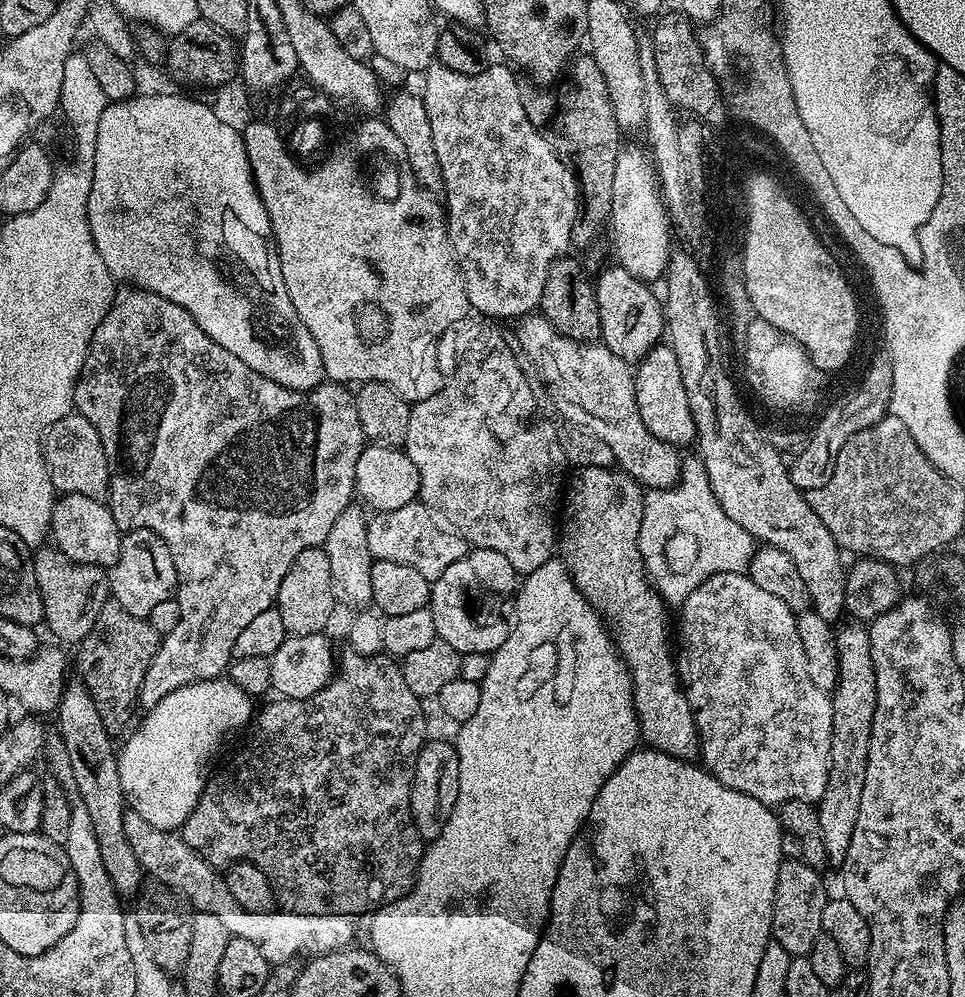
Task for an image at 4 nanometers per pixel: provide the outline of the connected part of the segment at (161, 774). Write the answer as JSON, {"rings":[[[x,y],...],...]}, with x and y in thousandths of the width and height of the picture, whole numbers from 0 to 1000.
{"rings":[[[225,680],[189,688],[152,711],[148,715],[149,723],[128,747],[123,747],[120,759],[132,809],[147,816],[147,820],[164,832],[182,835],[190,831],[216,785],[216,769],[228,745],[244,730],[253,725],[254,729],[262,721],[261,706],[262,699],[238,681]]]}

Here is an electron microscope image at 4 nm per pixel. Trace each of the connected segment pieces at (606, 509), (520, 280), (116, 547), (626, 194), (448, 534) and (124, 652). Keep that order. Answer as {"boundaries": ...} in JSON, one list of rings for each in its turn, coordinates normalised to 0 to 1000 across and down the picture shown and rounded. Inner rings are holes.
{"boundaries":[[[[638,467],[602,469],[596,476],[588,486],[587,501],[582,506],[582,525],[578,530],[579,561],[583,562],[593,577],[595,588],[608,600],[609,607],[624,619],[648,671],[655,678],[655,707],[663,725],[664,743],[670,749],[680,750],[704,762],[720,763],[725,756],[725,737],[721,735],[715,704],[711,704],[705,679],[701,677],[694,634],[692,638],[693,611],[676,589],[661,548],[668,490],[660,485],[656,477]]],[[[449,62],[438,73],[439,92],[437,99],[441,106],[441,114],[446,118],[446,130],[450,133],[450,150],[454,154],[454,166],[458,166],[460,191],[459,204],[462,206],[462,220],[464,222],[464,246],[468,248],[468,257],[473,266],[477,268],[477,278],[481,281],[481,290],[486,306],[493,309],[498,318],[526,321],[530,317],[542,319],[554,314],[560,307],[562,287],[566,287],[566,275],[570,275],[570,267],[579,257],[585,256],[595,242],[595,223],[599,216],[599,181],[594,170],[570,146],[568,139],[549,122],[544,97],[539,97],[539,84],[535,81],[536,73],[530,67],[521,68],[514,64],[503,67],[495,74],[475,74],[462,65]]],[[[89,495],[63,496],[54,513],[52,538],[57,549],[61,550],[64,556],[68,556],[68,560],[82,566],[115,572],[118,564],[122,564],[126,535],[108,502],[89,499]]],[[[644,147],[640,158],[636,162],[636,179],[634,180],[634,216],[632,218],[632,233],[634,229],[634,245],[638,248],[641,268],[653,271],[657,279],[668,283],[677,283],[692,272],[692,257],[695,255],[698,242],[692,234],[694,218],[690,205],[682,188],[682,178],[678,166],[670,155],[665,156],[659,149]]],[[[438,504],[389,515],[381,524],[381,547],[389,561],[429,568],[429,572],[433,572],[433,576],[446,584],[455,583],[461,576],[467,575],[487,553],[487,547],[475,535],[461,529]]],[[[113,600],[106,608],[106,616],[102,616],[102,624],[97,624],[97,632],[83,643],[83,655],[79,662],[77,658],[77,668],[83,672],[82,681],[87,683],[89,692],[93,692],[93,700],[97,700],[97,708],[102,708],[106,728],[110,728],[113,736],[121,736],[132,728],[137,709],[140,711],[145,701],[151,672],[166,651],[167,641],[150,619],[134,616],[126,612],[121,602]]]]}

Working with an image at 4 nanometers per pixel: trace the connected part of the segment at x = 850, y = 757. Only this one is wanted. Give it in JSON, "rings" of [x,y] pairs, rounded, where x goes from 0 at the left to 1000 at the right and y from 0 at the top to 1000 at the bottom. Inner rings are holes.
{"rings":[[[891,624],[872,625],[865,631],[868,652],[868,684],[861,694],[862,743],[856,792],[845,807],[848,828],[852,828],[852,845],[856,849],[859,868],[874,868],[881,841],[885,841],[885,824],[889,824],[889,808],[893,808],[893,788],[897,785],[897,764],[902,756],[902,740],[908,707],[908,669],[902,656],[902,636]]]}

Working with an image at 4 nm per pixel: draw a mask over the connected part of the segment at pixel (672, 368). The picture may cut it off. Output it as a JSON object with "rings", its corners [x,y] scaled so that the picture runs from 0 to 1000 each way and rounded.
{"rings":[[[685,343],[675,349],[667,360],[658,366],[659,402],[661,415],[665,415],[665,423],[669,431],[678,439],[696,446],[697,449],[708,450],[708,445],[717,445],[721,440],[719,415],[715,415],[715,403],[711,399],[711,387],[707,387],[707,371],[703,371],[703,359],[696,346]]]}

